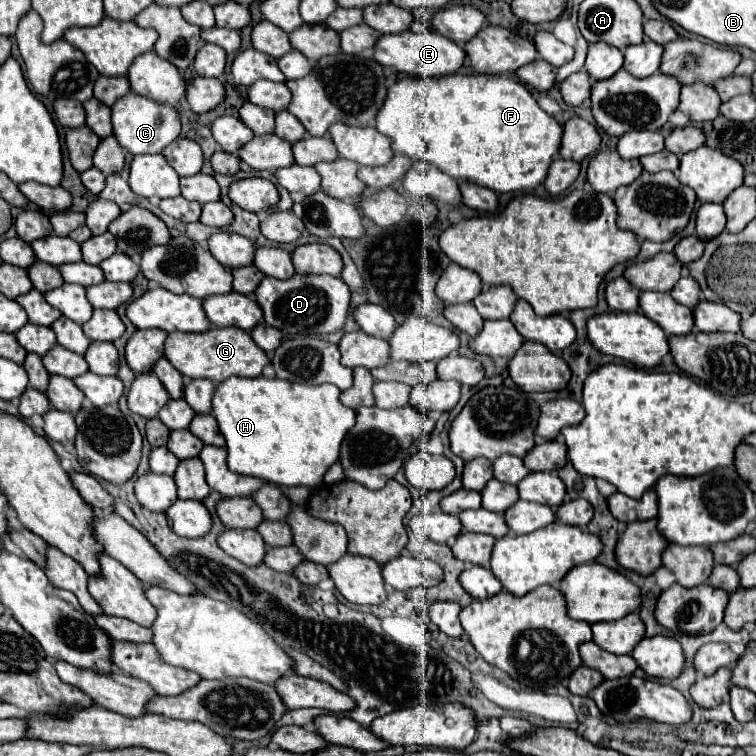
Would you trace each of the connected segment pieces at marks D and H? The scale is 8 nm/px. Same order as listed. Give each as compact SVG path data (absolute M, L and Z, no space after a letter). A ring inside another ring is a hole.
M294 274L288 280L266 276L254 290L254 298L264 312L266 324L288 334L296 334L296 328L300 334L308 336L336 332L338 328L342 328L346 314L350 310L350 290L336 276Z
M232 376L216 384L216 392L212 398L212 414L218 422L220 432L226 438L228 468L236 474L256 476L264 482L272 482L278 486L308 486L308 488L320 486L326 470L334 462L338 462L344 432L350 430L352 424L356 422L354 410L342 406L338 396L340 390L332 384L308 386L264 376L256 378Z

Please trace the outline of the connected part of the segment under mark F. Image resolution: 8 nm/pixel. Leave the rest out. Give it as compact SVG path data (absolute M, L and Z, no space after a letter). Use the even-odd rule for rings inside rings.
M450 74L438 78L406 76L388 88L384 106L376 114L376 130L392 140L392 150L396 154L432 162L456 180L474 182L494 192L532 190L542 184L562 140L562 126L536 104L522 82L504 74Z

